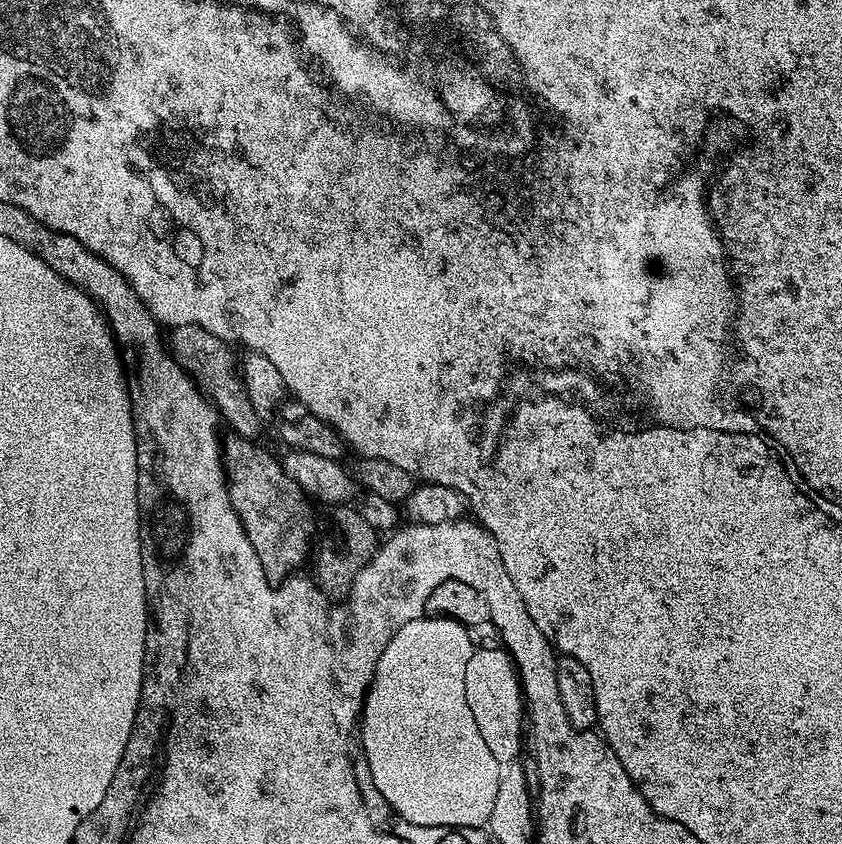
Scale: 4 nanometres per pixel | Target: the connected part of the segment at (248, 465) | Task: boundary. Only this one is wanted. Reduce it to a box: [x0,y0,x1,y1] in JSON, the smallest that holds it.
[222,434,313,580]

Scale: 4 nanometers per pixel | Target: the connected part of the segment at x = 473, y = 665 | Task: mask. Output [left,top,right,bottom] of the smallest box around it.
[451,619,526,760]

